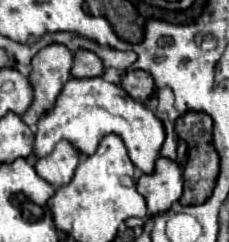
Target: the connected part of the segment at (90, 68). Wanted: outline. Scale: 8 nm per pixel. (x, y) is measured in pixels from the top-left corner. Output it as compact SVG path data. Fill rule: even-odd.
M90 50L74 52L74 66L72 66L74 78L94 78L94 76L102 76L102 74L104 74L102 60L94 52L90 52Z

